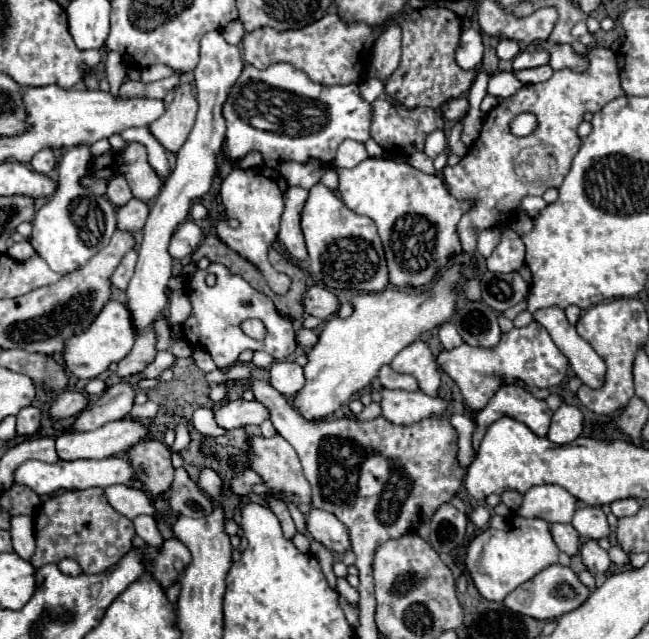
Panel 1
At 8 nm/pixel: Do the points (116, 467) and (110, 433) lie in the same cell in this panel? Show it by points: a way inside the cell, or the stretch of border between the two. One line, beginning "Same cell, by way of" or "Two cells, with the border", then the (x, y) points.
Two cells, with the border (59, 460), (98, 460), (106, 459), (106, 457), (121, 456)

